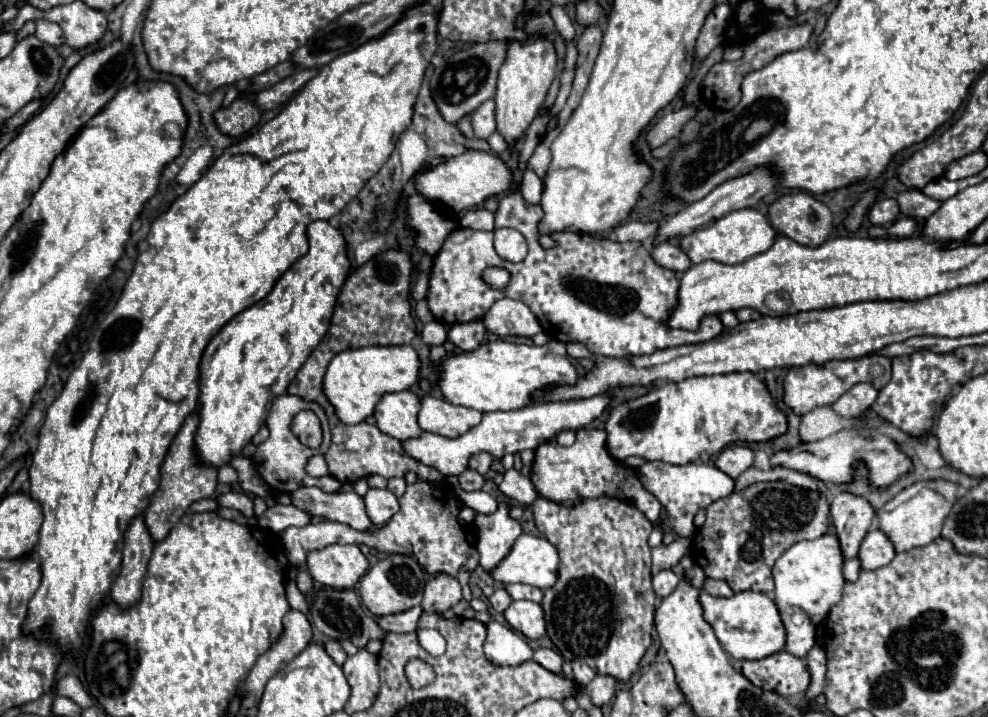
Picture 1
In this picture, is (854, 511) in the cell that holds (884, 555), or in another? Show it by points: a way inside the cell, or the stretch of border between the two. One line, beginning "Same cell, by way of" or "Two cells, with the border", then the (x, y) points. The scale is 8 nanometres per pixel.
Two cells, with the border (857, 557), (860, 545), (862, 544), (862, 541), (865, 539), (865, 536), (868, 534), (868, 531), (870, 530)

